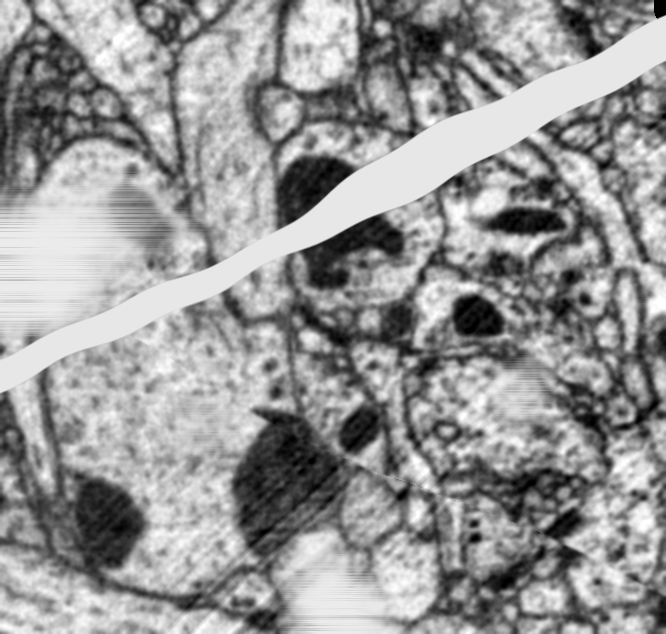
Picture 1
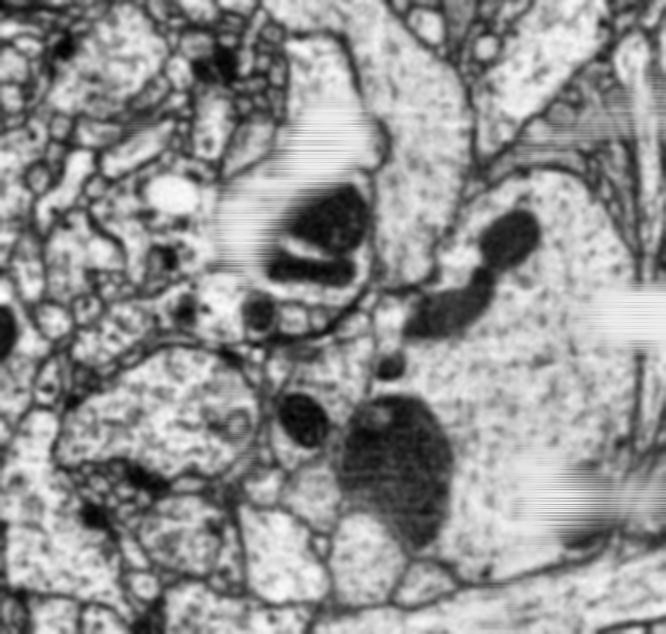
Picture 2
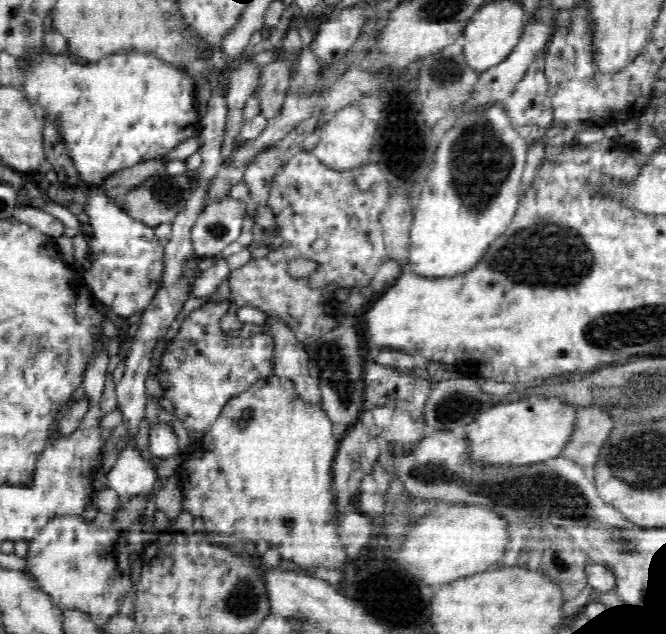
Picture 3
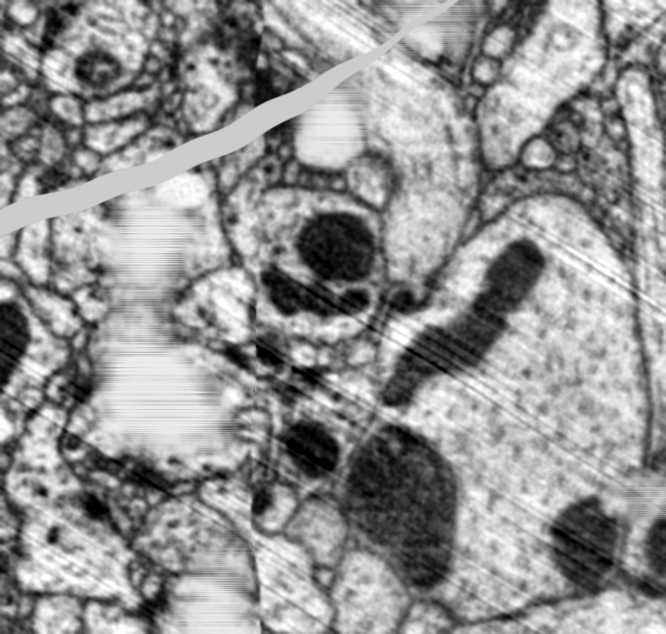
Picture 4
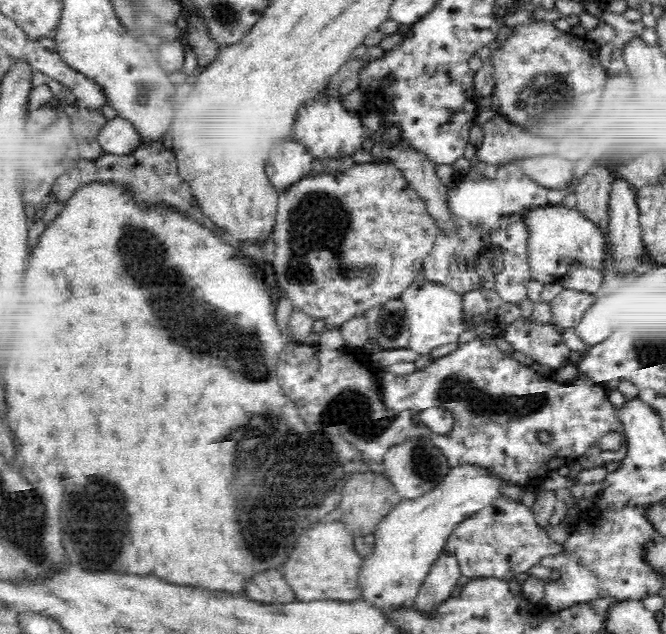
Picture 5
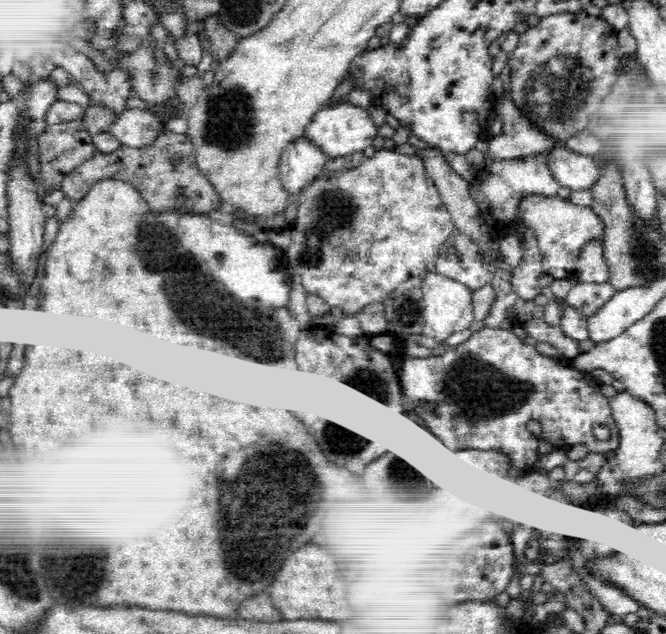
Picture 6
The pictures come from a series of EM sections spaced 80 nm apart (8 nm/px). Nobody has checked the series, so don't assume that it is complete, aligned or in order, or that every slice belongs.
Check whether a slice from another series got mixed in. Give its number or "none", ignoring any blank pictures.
3

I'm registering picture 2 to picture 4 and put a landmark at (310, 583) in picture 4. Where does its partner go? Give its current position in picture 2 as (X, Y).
(304, 553)

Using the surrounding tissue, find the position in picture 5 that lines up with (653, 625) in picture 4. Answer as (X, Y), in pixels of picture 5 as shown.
(30, 595)

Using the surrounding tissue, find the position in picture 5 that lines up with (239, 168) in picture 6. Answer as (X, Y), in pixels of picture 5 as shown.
(224, 178)

